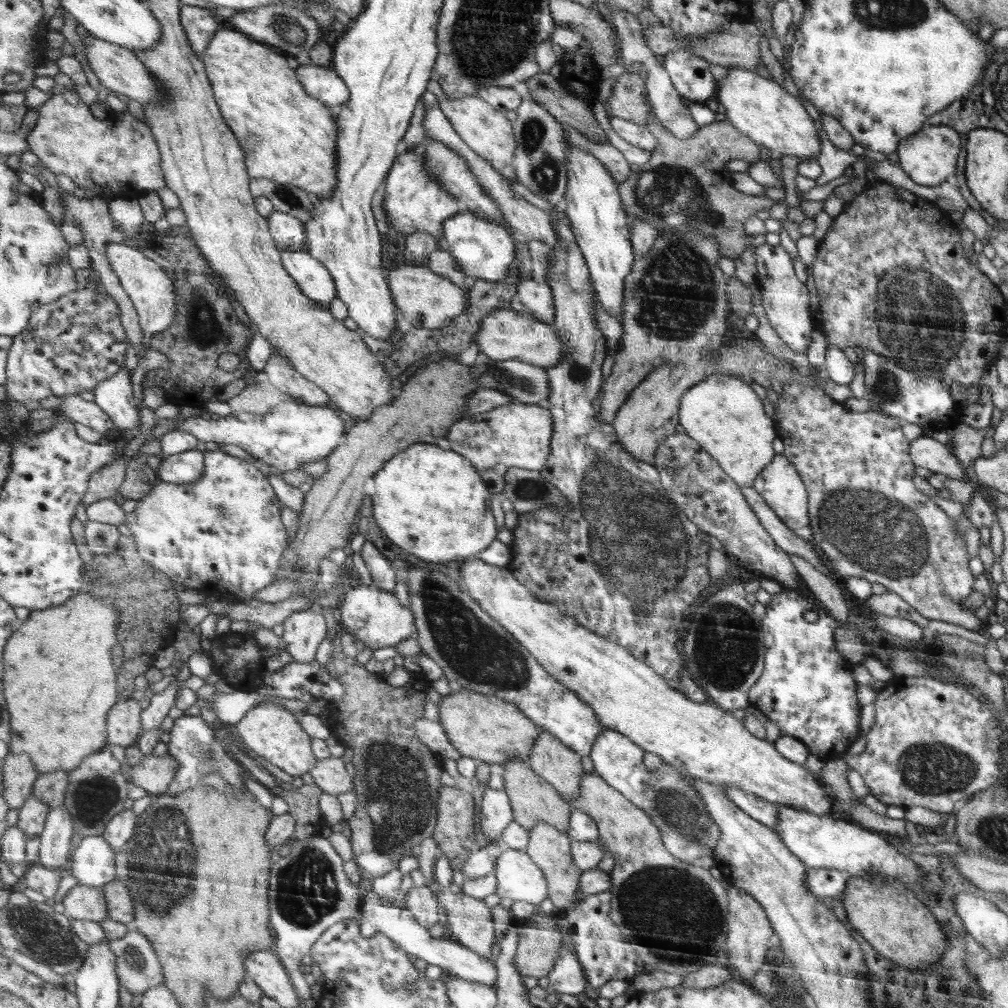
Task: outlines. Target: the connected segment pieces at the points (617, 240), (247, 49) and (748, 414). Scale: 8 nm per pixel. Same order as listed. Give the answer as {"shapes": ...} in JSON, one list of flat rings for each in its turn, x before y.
{"shapes":[[[568,145,568,160,566,160,566,175,568,184,563,196,563,207,569,214,569,220,576,237,577,244,585,253,586,264,589,264,593,289,597,300,604,310,620,320,624,318,624,302,626,280,633,270,634,253,630,246,628,234,628,218,622,210,620,190,616,180,608,174,608,170,594,158,590,152]],[[224,26,213,36,212,44,202,59,206,63,209,79,213,81,215,96,223,115,245,149,249,178,267,179,284,186,300,188,304,192,314,193,318,198,335,195,333,193,339,188,340,134,336,112,305,91,304,85,296,78,292,60,272,46,254,42,246,33]],[[712,372,685,392,681,399,680,424,690,437,703,445,740,486,752,487,764,468,774,460,774,422,766,416,756,392,742,378]]]}

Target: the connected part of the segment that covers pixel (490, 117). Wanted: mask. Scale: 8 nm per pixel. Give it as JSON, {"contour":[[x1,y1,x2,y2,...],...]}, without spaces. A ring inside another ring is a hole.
{"contour":[[432,77,426,84,426,91,439,97,437,104,443,115,450,121,454,130,460,135,460,139,483,160,491,166,506,180,518,182,516,171,514,171,513,160,516,152,516,142,513,137,513,121,509,119,501,109,496,109,485,100,477,96,464,99,449,99,440,83]]}

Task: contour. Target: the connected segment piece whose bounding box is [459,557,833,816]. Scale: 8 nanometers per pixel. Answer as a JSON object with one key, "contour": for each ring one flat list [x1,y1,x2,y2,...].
{"contour":[[474,557,460,563,459,574,463,589,498,622,498,625,512,633,513,637,529,650,546,673,557,678,566,688,572,689,586,705,592,706,605,728,629,737,634,744,641,745,645,752,653,752,660,756,668,767,678,769,686,776,714,786,733,786,768,802,818,816,828,815,832,810,831,793,818,777,811,774,804,765,786,760,773,743,752,735,744,728,743,720,736,719,731,711,719,708,712,702,698,704,697,701,689,700,684,693,672,688,652,666,634,657,628,649,582,628,574,617,563,613,557,605,540,600,518,581,507,567,486,564]]}

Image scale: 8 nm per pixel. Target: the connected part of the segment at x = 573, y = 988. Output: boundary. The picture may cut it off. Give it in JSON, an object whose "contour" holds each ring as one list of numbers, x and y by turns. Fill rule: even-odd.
{"contour":[[568,934,567,945,561,948,560,959,556,960,556,966,546,975,546,978,558,993,577,996,580,992,584,992,585,974,571,948]]}

